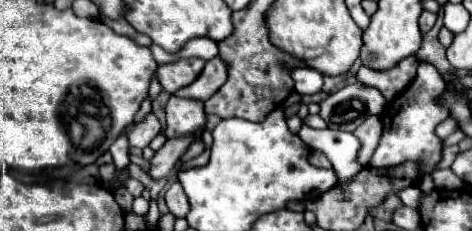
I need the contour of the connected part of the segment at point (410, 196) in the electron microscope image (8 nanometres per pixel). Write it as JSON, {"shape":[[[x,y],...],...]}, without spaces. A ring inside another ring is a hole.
{"shape":[[[410,187],[398,191],[398,197],[402,199],[402,203],[406,207],[412,207],[412,209],[418,209],[420,197],[422,197],[424,193],[419,192],[419,190],[410,190]]]}

